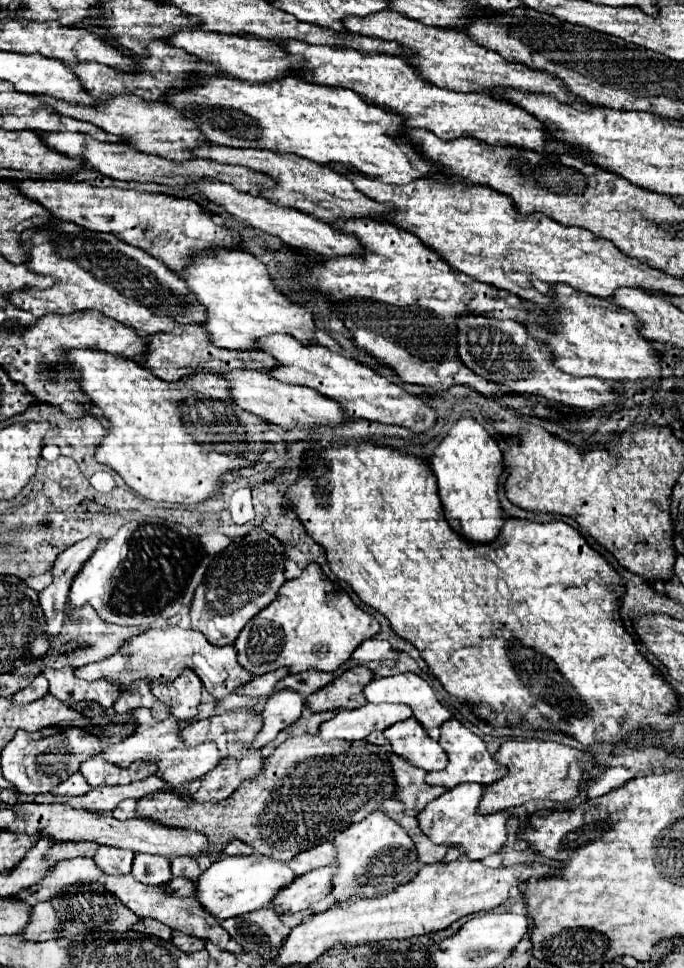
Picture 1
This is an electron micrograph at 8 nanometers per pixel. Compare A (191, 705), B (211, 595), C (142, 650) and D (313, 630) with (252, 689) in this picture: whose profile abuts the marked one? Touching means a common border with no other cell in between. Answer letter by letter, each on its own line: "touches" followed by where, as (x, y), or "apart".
A: apart
B: apart
C: touches (244, 682)
D: touches (272, 671)

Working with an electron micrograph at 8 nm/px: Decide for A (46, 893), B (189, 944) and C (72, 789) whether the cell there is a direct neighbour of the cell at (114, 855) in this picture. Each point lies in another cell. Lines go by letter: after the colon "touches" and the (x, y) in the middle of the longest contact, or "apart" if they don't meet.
A: touches (97, 867)
B: apart
C: apart

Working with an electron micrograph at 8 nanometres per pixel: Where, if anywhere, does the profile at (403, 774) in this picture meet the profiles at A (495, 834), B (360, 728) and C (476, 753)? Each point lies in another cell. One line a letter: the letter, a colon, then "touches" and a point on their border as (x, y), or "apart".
A: touches (430, 801)
B: apart
C: touches (432, 785)

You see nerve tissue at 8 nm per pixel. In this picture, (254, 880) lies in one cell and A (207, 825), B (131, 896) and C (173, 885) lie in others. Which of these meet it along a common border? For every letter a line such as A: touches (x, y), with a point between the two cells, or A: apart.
A: touches (270, 857)
B: touches (204, 909)
C: touches (194, 888)

